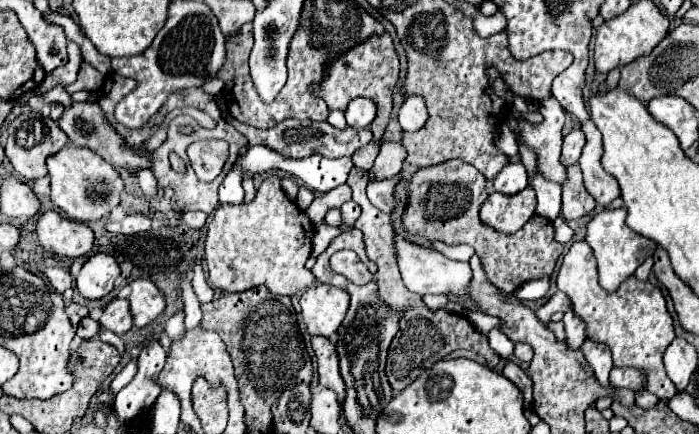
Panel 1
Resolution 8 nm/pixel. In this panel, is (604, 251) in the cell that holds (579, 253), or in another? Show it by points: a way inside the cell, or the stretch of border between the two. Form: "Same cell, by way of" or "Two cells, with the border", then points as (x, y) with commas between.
Two cells, with the border (585, 240), (596, 257), (599, 283), (603, 289), (606, 289), (609, 293), (615, 293), (629, 277), (634, 276)

